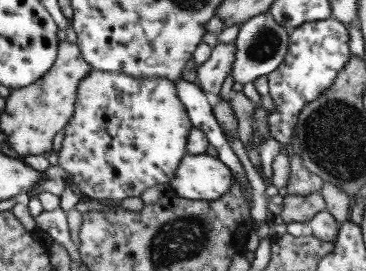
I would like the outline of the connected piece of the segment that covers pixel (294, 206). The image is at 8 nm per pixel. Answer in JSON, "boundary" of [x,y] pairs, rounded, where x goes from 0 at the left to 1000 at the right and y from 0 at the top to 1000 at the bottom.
{"boundary":[[[874,705],[842,712],[831,723],[779,720],[770,731],[765,801],[784,830],[790,819],[825,819],[842,812],[872,779],[888,775],[888,749]]]}

